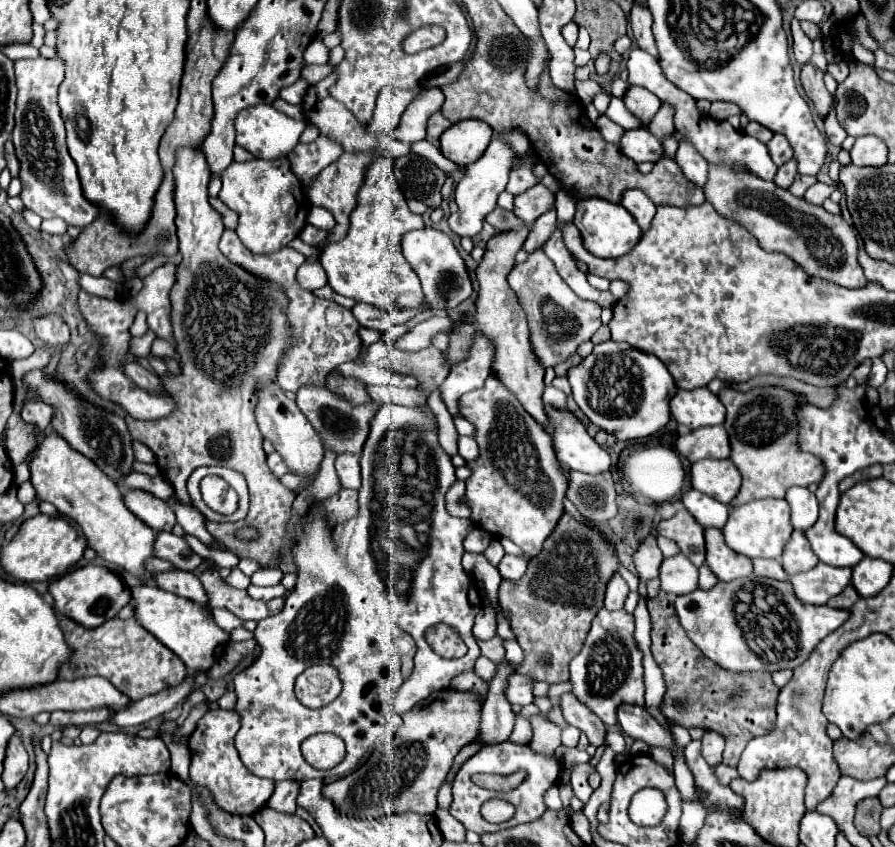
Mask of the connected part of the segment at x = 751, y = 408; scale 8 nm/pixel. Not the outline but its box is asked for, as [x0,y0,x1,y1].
[719,385,825,507]

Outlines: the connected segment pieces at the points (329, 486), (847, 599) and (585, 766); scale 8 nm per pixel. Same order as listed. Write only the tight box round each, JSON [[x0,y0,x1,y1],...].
[[309,450,343,501],[829,585,859,609],[571,763,593,805]]

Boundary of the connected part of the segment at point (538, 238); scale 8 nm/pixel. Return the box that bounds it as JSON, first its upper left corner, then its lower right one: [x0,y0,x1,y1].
[523,211,557,253]

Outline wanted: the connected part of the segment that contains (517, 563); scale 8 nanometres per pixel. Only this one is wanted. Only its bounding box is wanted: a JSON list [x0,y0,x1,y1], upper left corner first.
[499,555,529,579]

